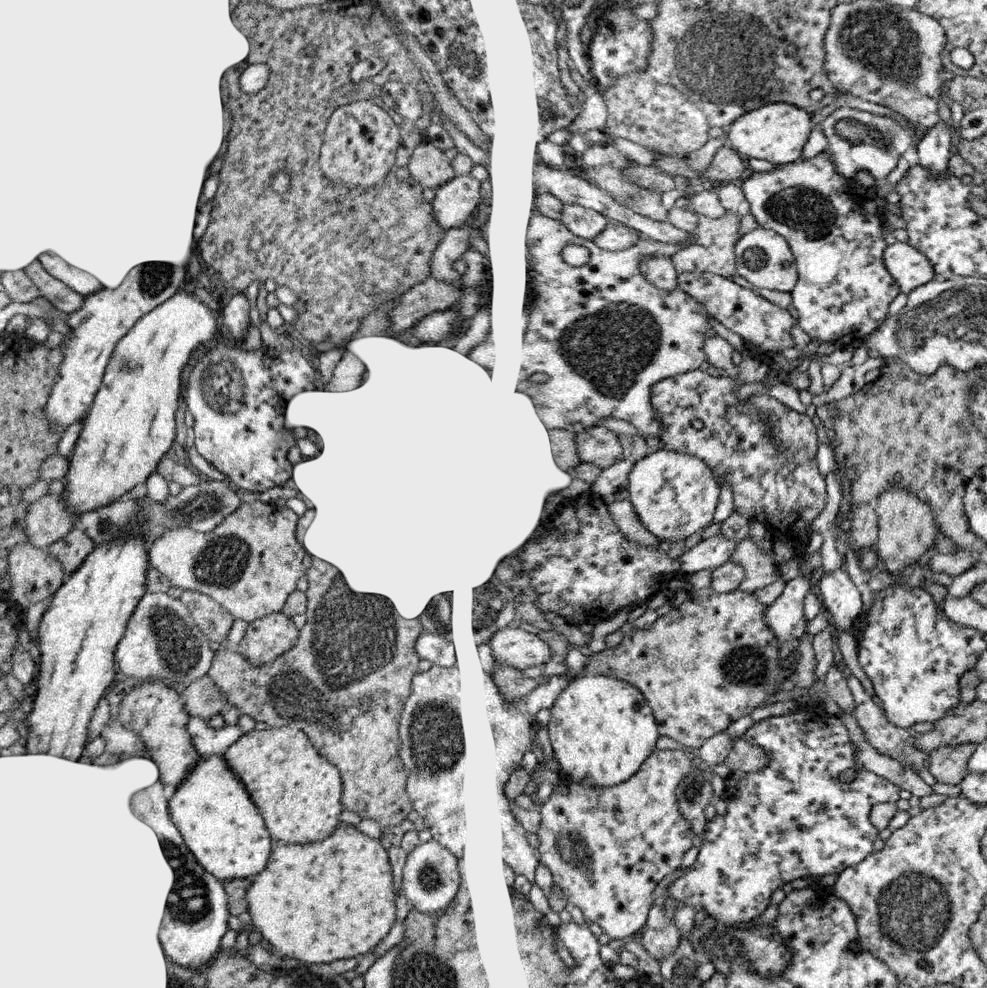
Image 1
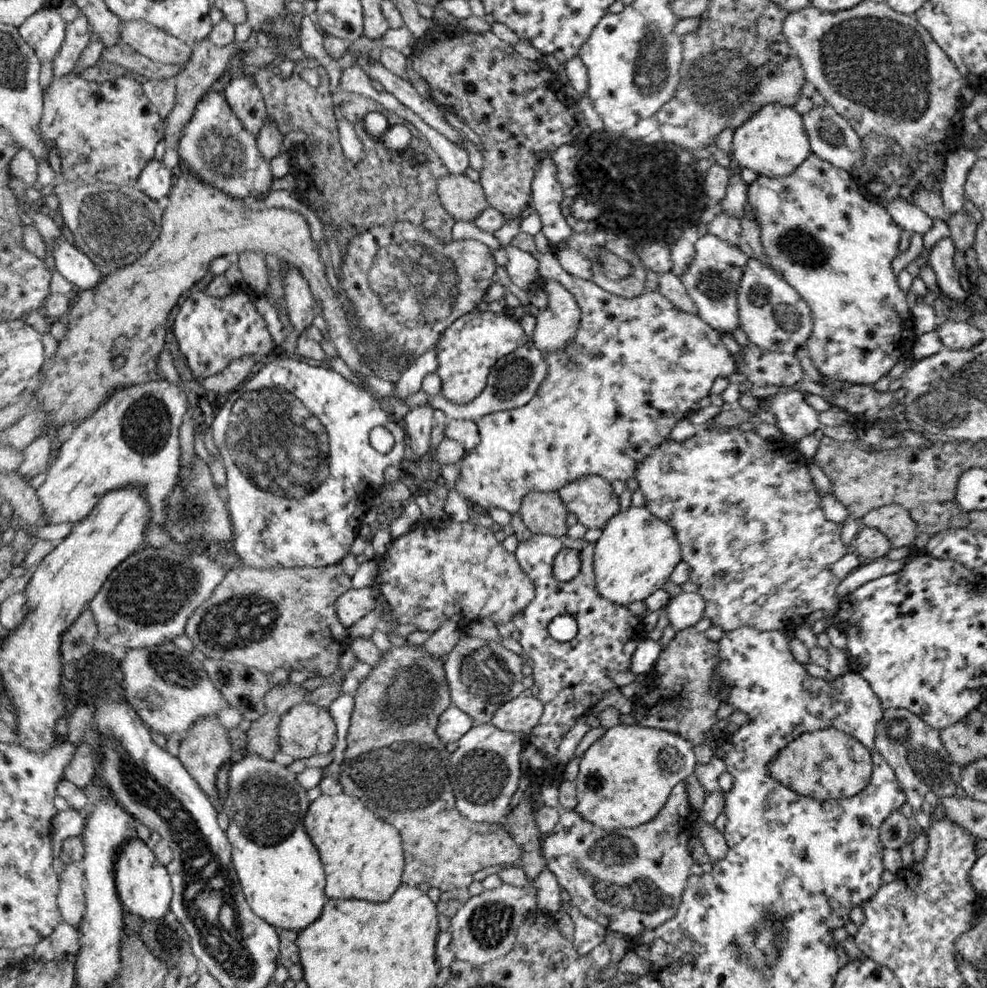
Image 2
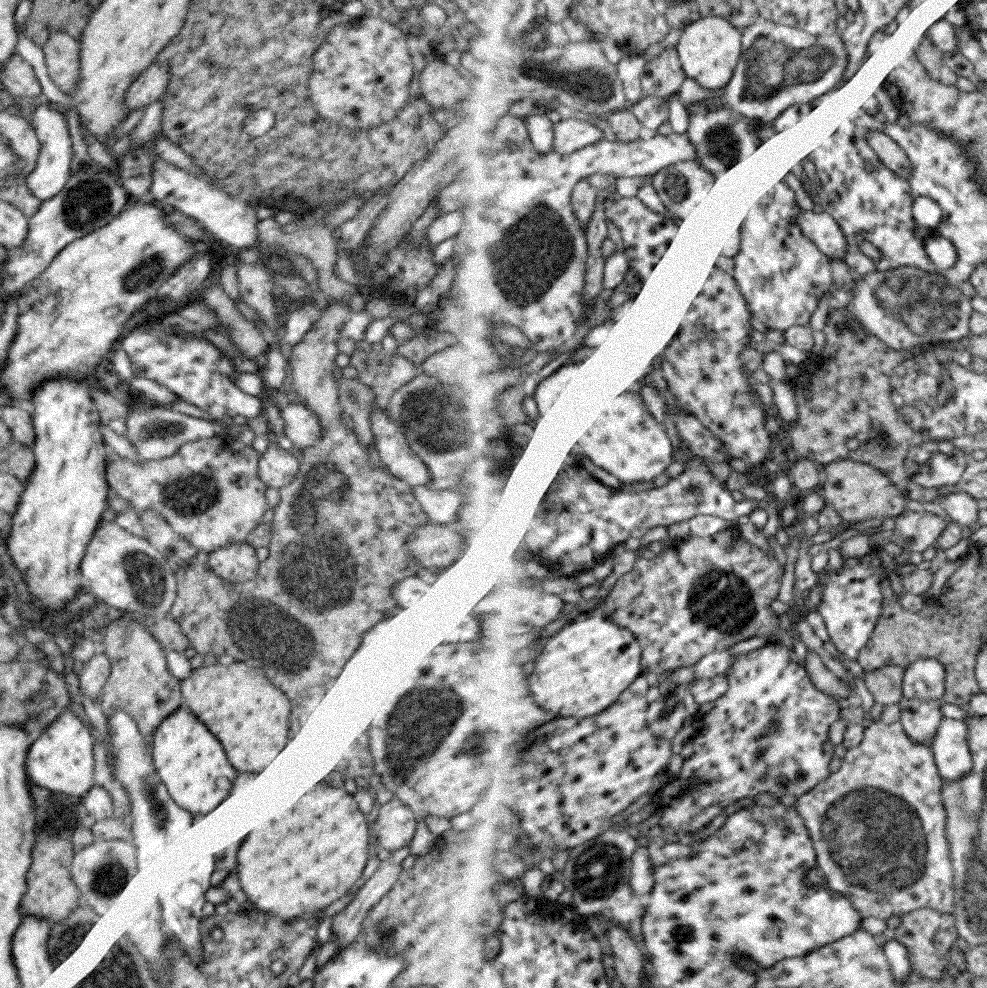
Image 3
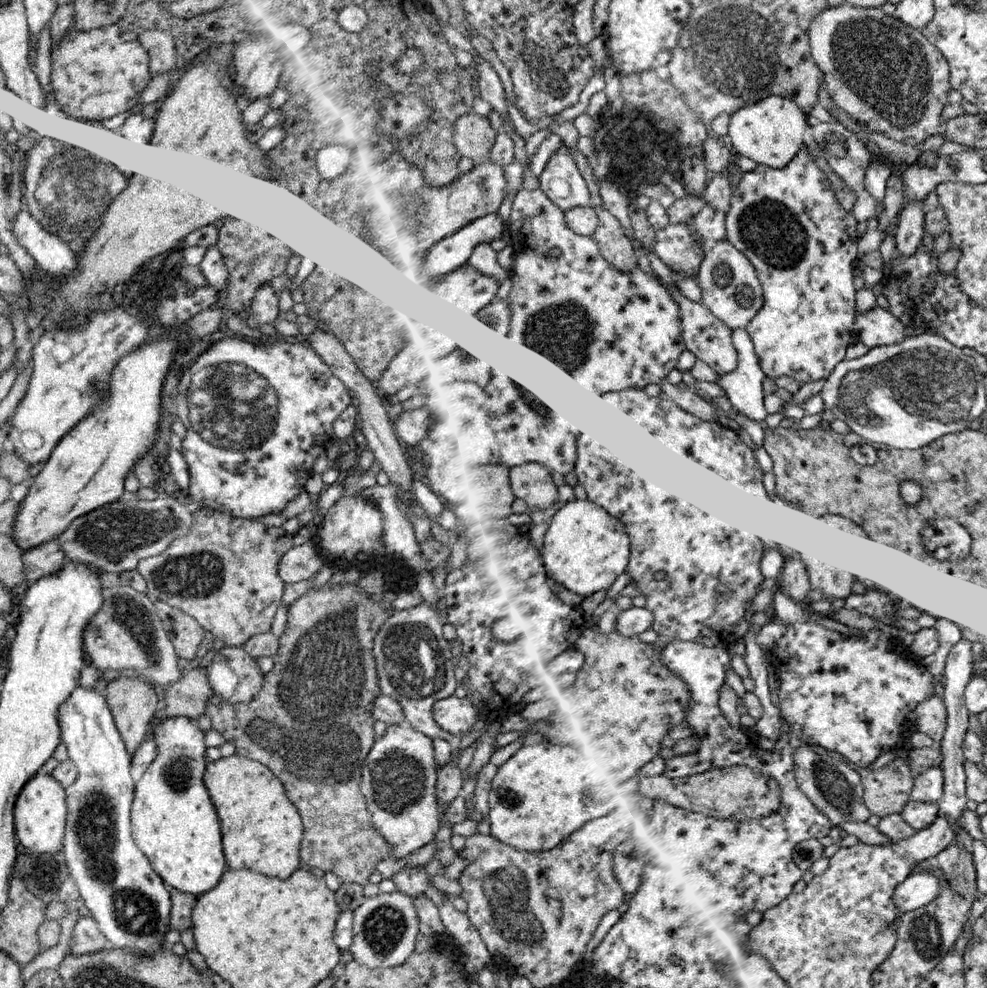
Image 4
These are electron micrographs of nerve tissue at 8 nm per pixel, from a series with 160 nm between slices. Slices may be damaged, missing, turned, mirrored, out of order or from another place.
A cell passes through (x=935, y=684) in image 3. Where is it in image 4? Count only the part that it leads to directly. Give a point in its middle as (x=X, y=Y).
(x=928, y=787)

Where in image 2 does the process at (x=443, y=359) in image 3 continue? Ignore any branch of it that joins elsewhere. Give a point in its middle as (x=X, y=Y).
(x=543, y=512)

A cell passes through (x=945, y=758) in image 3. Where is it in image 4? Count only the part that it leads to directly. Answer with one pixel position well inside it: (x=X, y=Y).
(x=919, y=890)

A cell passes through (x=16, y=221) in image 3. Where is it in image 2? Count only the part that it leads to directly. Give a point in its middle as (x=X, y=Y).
(x=70, y=260)

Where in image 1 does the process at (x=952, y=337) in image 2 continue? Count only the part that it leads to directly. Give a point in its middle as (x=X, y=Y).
(x=912, y=269)

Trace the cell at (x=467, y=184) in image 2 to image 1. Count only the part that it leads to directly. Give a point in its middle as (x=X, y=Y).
(x=431, y=166)

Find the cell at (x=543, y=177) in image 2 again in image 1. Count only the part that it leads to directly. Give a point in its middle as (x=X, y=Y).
(x=584, y=222)

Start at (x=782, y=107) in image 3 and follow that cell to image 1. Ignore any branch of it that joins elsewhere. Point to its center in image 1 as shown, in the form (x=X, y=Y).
(x=860, y=142)

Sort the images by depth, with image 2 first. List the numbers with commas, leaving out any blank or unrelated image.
2, 4, 1, 3

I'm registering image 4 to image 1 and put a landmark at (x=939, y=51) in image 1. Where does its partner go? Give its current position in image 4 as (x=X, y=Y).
(x=934, y=77)

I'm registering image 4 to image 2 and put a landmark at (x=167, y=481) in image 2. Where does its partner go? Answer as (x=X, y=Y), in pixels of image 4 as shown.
(x=126, y=444)

